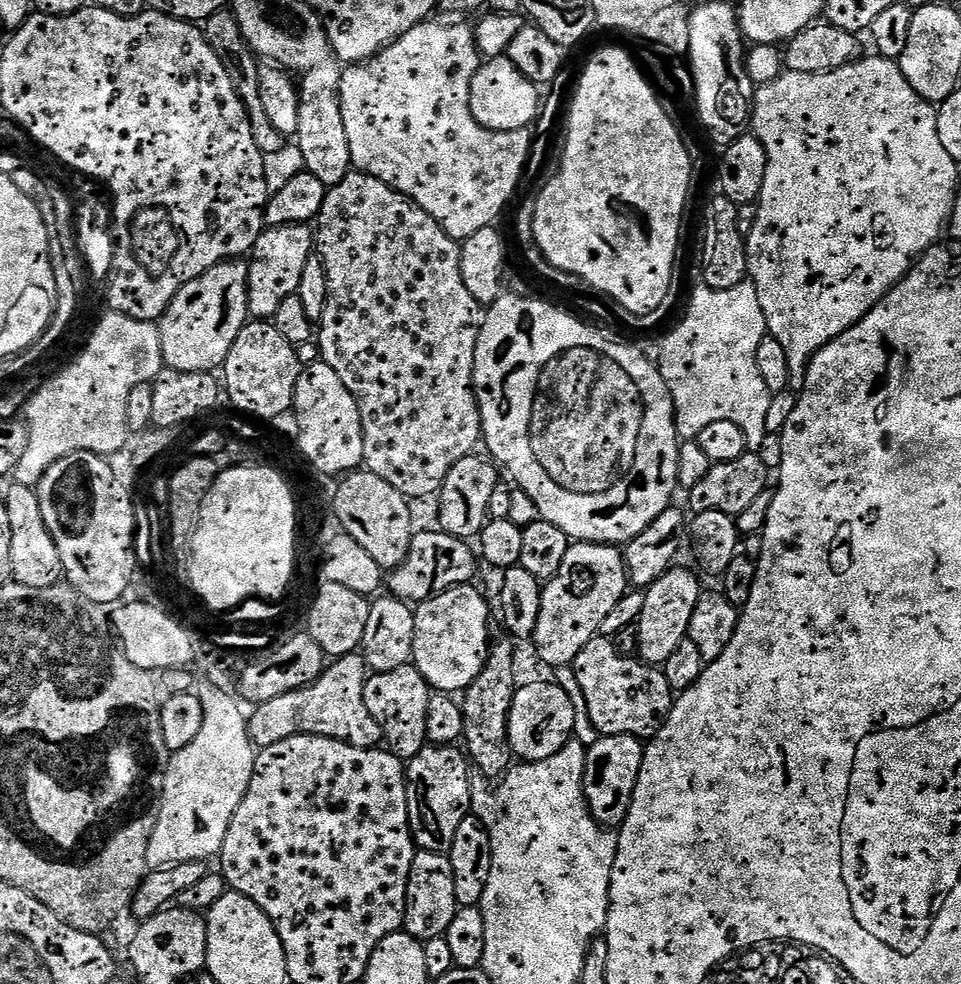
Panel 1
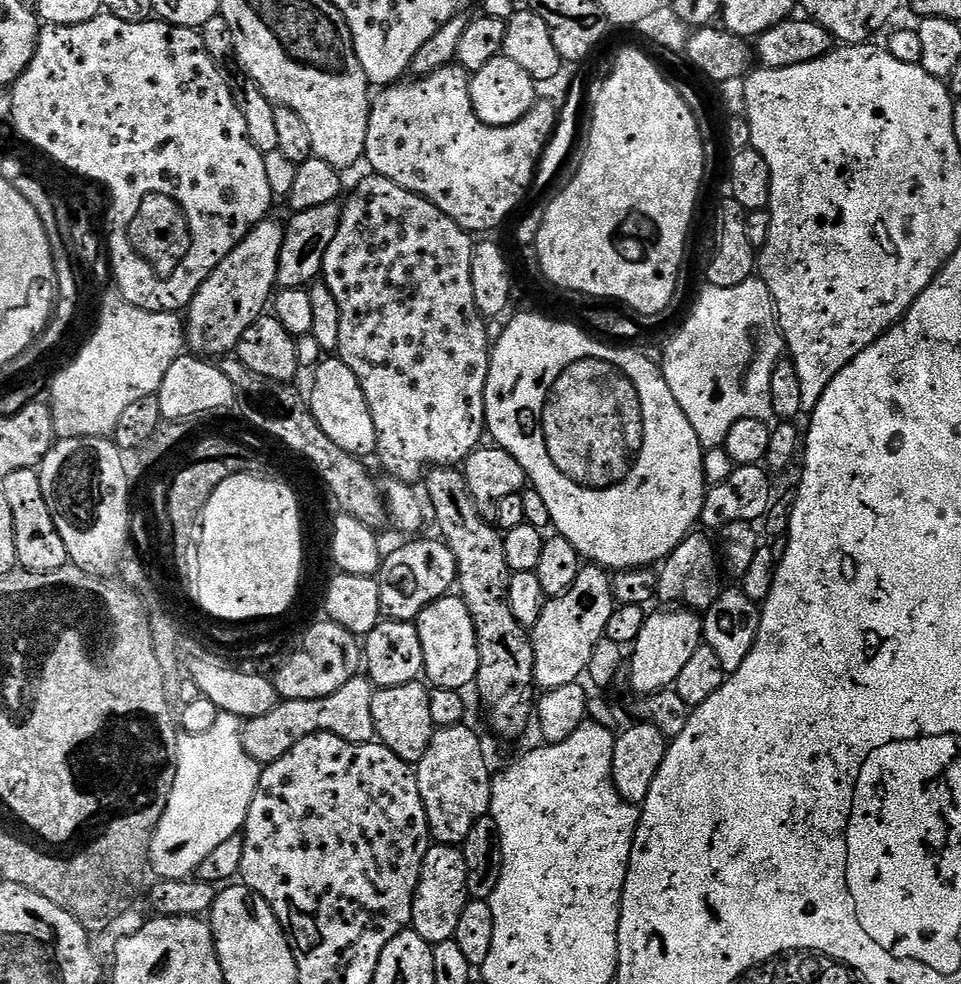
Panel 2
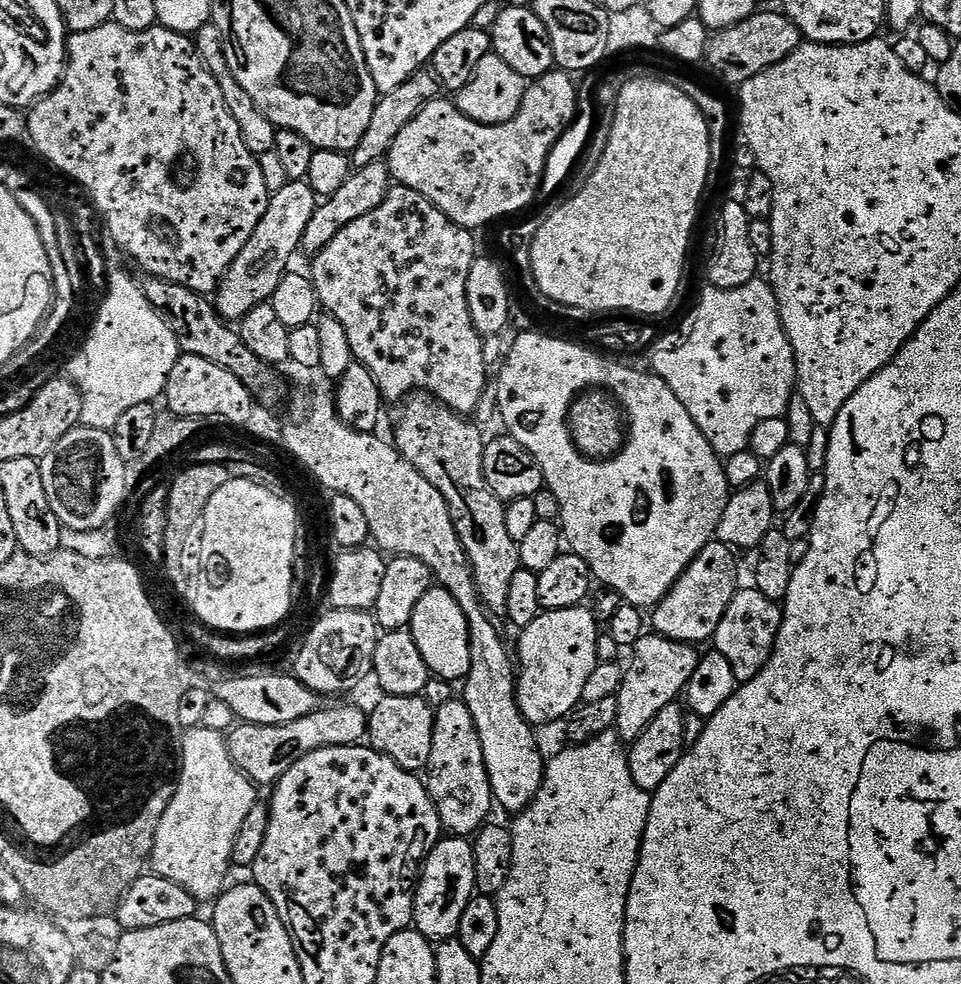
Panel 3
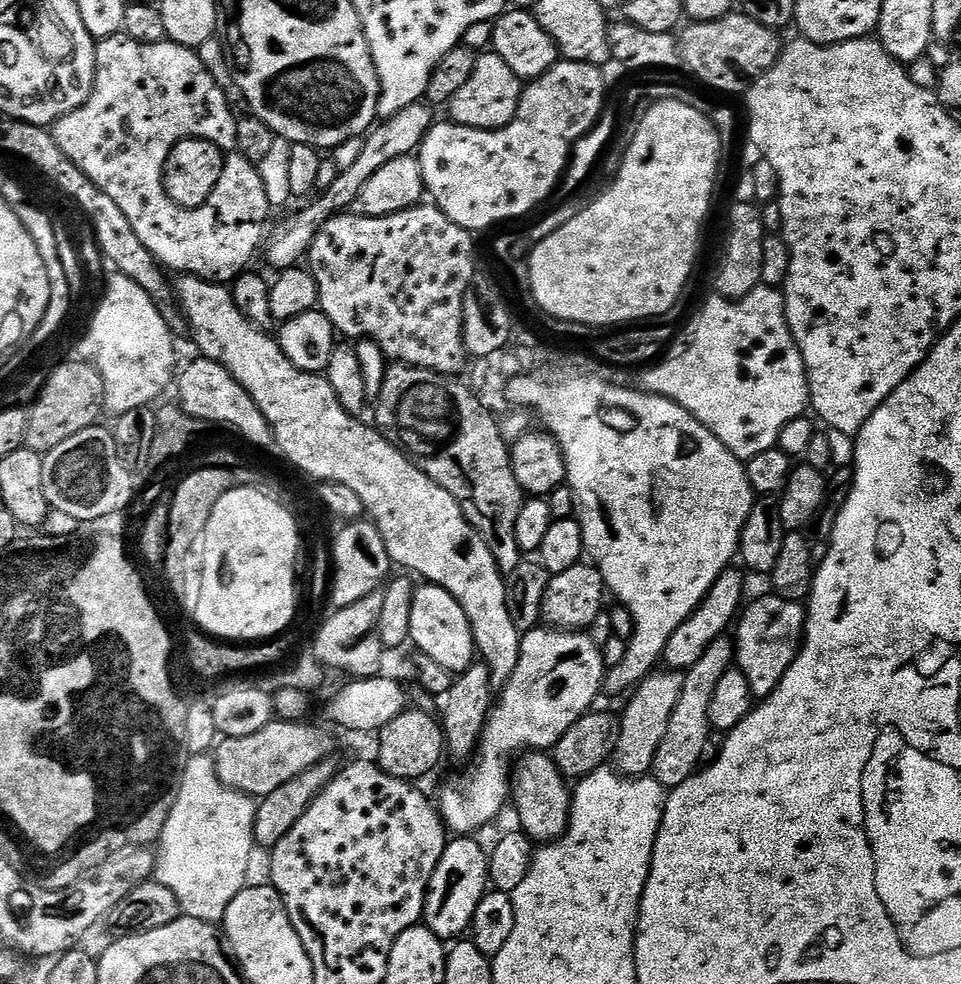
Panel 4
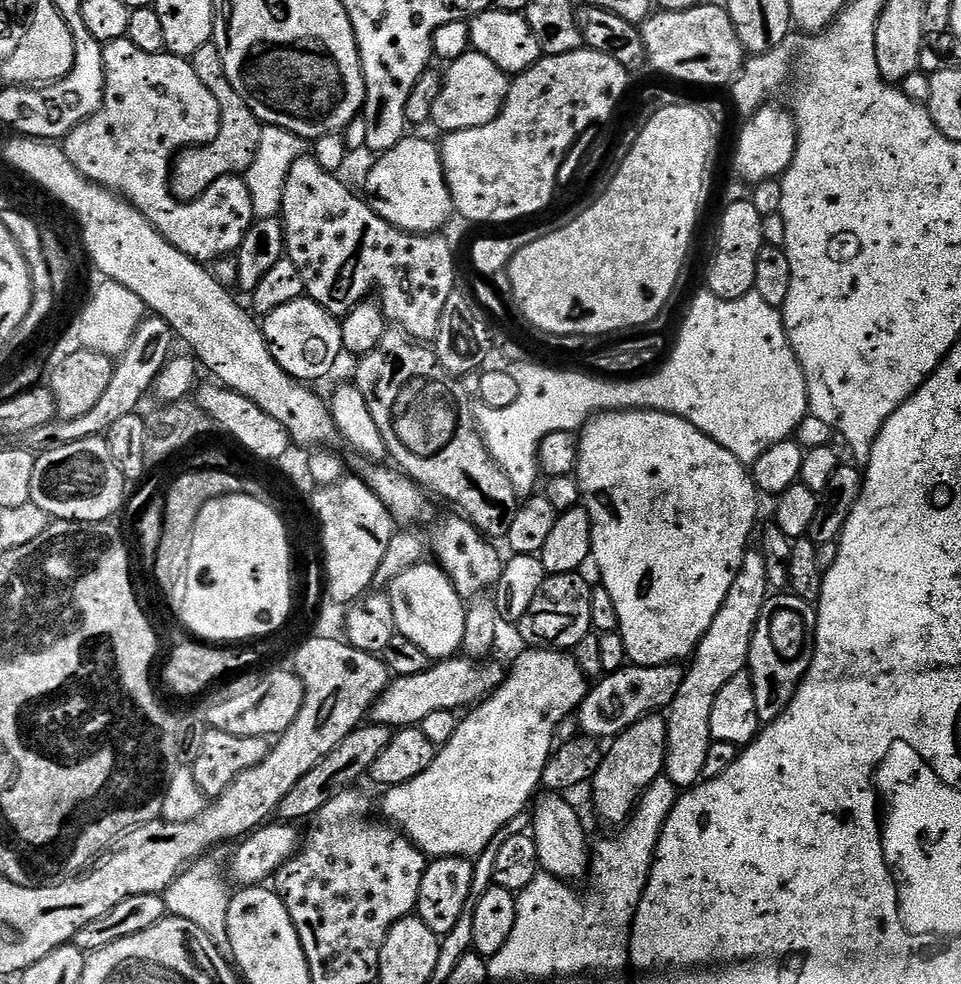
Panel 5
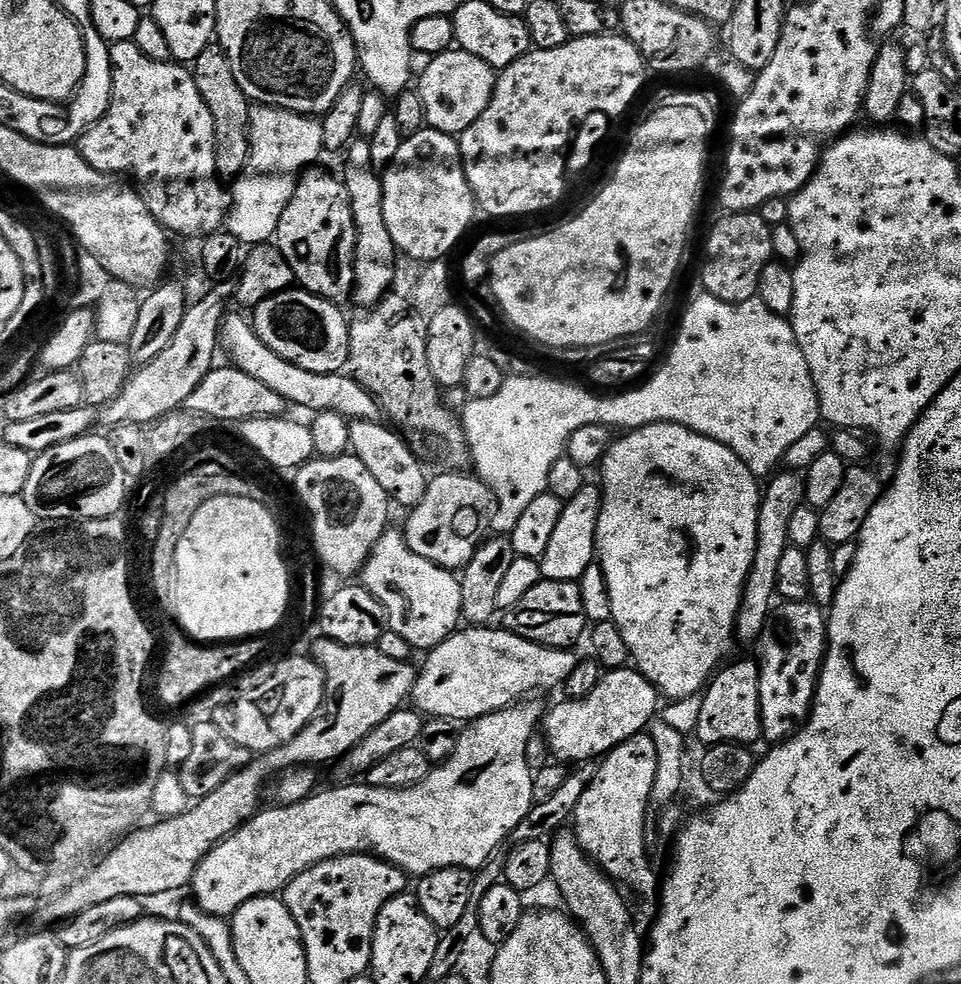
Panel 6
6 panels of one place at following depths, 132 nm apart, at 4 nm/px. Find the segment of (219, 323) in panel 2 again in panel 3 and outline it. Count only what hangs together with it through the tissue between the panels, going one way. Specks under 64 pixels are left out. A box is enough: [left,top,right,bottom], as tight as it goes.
[214,180,318,322]

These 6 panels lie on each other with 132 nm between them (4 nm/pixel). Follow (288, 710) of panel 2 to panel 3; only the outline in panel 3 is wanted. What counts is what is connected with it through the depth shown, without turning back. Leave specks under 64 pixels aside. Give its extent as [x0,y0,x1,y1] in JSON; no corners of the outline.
[227,704,368,786]

